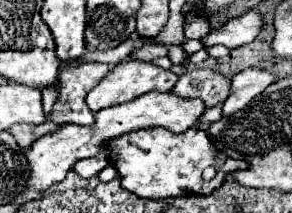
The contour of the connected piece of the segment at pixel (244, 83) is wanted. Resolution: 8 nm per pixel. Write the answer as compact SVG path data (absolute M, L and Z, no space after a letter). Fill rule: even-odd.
M245 69L237 73L231 81L231 93L223 103L223 115L233 115L235 111L243 109L253 97L261 95L275 77L269 71L261 69Z

